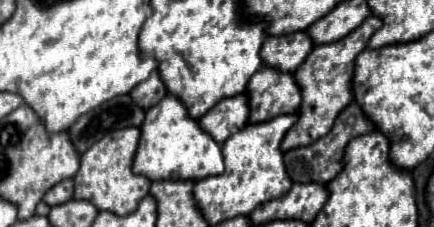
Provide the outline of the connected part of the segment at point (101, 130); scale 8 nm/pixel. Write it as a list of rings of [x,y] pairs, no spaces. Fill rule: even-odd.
[[[129,95],[115,97],[97,109],[81,115],[69,129],[69,139],[77,147],[77,153],[83,155],[93,143],[115,129],[125,127],[141,127],[145,111],[133,103]]]

